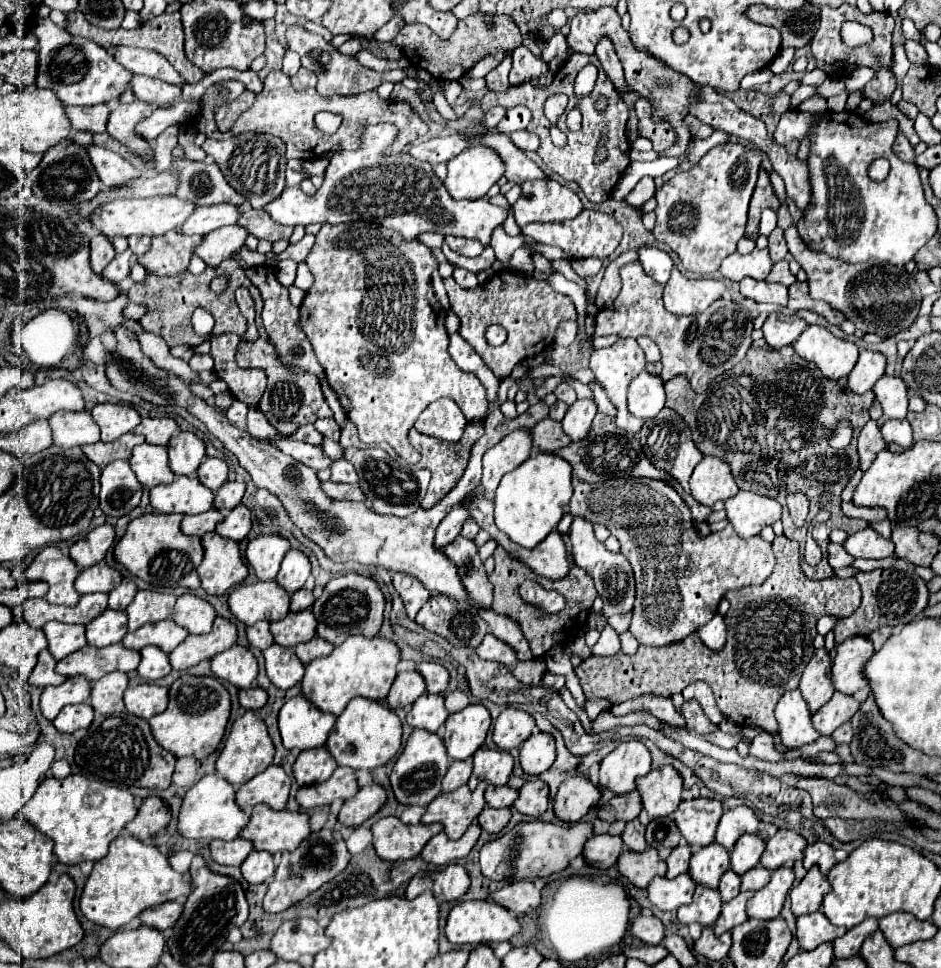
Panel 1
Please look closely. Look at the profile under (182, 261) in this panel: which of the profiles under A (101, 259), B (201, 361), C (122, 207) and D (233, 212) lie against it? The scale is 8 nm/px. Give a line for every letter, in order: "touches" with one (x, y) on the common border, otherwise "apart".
A: apart
B: apart
C: touches (163, 233)
D: touches (189, 234)

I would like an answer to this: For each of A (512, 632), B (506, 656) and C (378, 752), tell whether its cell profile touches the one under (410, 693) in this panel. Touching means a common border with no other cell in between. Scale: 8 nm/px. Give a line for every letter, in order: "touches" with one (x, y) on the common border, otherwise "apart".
A: apart
B: apart
C: touches (389, 706)

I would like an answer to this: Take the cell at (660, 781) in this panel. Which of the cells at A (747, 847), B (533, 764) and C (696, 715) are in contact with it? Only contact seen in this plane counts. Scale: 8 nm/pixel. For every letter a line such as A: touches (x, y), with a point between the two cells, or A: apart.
A: apart
B: apart
C: apart

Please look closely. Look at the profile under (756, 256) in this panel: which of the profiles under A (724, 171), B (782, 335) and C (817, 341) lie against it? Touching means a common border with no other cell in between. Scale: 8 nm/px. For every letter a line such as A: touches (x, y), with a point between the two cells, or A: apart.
A: touches (723, 260)
B: apart
C: apart

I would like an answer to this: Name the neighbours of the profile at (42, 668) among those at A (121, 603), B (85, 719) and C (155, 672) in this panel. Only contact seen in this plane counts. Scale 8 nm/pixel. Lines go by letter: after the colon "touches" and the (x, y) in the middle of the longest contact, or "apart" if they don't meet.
A: apart
B: apart
C: apart

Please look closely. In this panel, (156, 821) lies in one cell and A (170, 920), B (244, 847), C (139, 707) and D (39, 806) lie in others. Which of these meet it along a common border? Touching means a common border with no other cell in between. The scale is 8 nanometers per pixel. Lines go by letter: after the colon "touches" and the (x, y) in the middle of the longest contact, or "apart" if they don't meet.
A: apart
B: apart
C: apart
D: touches (132, 818)

